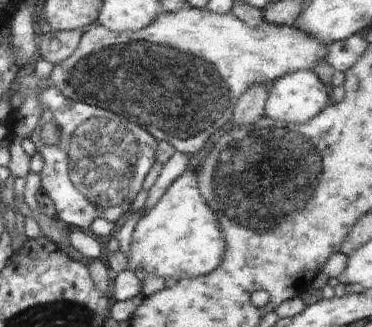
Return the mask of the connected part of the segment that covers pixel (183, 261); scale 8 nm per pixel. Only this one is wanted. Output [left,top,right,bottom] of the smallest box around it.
[103,169,227,280]

